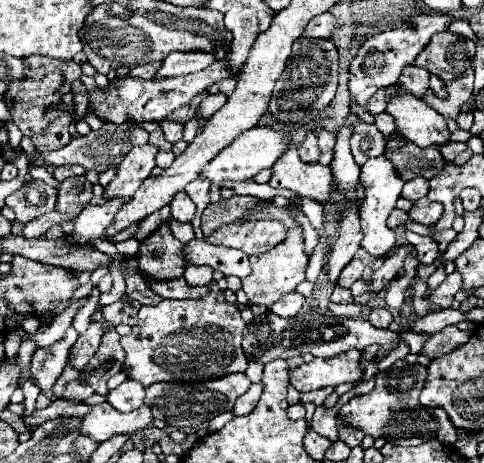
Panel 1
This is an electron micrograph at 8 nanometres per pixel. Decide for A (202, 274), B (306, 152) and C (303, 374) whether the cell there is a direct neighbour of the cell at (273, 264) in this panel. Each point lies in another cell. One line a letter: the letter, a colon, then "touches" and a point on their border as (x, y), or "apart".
A: apart
B: apart
C: apart

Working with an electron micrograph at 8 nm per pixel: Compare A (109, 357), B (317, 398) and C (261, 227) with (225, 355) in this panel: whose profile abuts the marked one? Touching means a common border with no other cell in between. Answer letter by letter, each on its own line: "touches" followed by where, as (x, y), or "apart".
A: touches (123, 352)
B: apart
C: apart

